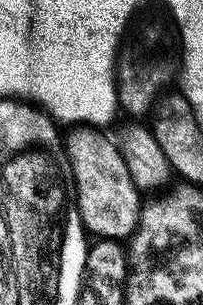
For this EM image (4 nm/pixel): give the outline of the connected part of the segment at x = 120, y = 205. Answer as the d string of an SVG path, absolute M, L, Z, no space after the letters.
M74 127L69 132L64 137L64 148L70 157L74 189L78 192L78 210L87 234L98 239L133 237L142 219L144 201L136 183L132 183L132 175L128 175L128 163L124 163L121 148L92 127Z

